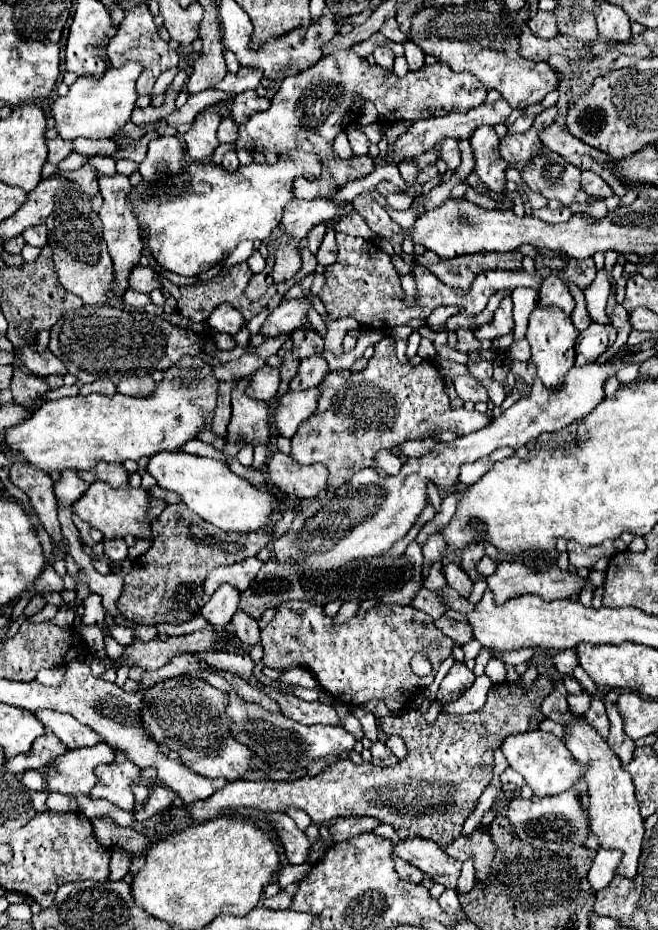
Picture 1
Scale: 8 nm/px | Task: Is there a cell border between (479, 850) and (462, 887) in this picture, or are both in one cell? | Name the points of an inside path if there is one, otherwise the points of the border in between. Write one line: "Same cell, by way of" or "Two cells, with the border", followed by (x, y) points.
Two cells, with the border (462, 862), (470, 858), (473, 858), (475, 860), (474, 866), (476, 869), (476, 882)

